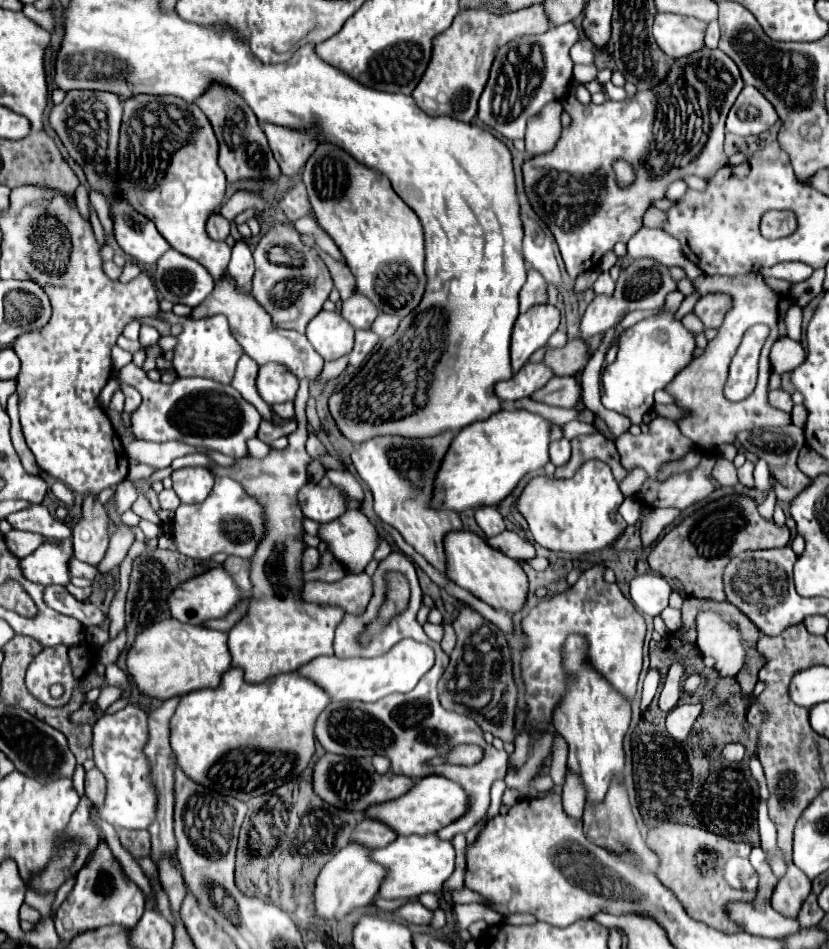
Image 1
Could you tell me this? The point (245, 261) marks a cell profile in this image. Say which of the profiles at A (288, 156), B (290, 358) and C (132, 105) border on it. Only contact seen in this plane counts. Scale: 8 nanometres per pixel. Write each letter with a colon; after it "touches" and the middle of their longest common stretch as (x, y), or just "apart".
A: apart
B: touches (234, 282)
C: touches (229, 261)

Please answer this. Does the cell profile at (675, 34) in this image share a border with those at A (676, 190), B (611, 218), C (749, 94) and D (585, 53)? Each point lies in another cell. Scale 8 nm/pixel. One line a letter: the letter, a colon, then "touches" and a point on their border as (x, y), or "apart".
A: apart
B: touches (689, 52)
C: apart
D: apart

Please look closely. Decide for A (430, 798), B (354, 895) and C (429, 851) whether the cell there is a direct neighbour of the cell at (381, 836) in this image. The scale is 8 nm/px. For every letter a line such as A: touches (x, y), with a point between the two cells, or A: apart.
A: touches (384, 822)
B: touches (363, 844)
C: touches (387, 844)

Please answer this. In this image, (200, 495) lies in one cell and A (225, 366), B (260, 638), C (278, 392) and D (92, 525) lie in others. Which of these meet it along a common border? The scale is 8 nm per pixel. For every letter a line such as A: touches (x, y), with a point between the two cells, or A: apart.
A: apart
B: touches (211, 473)
C: apart
D: apart

